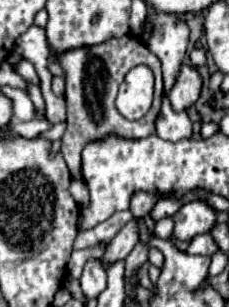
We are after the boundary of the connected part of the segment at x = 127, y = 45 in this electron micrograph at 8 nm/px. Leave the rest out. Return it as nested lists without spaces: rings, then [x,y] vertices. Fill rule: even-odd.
[[[123,35],[113,37],[107,43],[99,43],[93,47],[79,47],[69,49],[55,55],[55,61],[61,65],[65,73],[65,101],[67,101],[67,131],[63,135],[61,153],[67,161],[67,167],[71,171],[71,177],[81,179],[79,175],[79,163],[81,163],[81,151],[91,139],[99,139],[109,133],[117,133],[129,139],[141,139],[155,133],[155,119],[159,115],[161,107],[161,61],[143,45],[139,37]],[[135,65],[147,65],[155,73],[155,101],[145,117],[139,121],[129,121],[121,117],[121,113],[115,109],[115,93],[123,77],[135,67]]]

